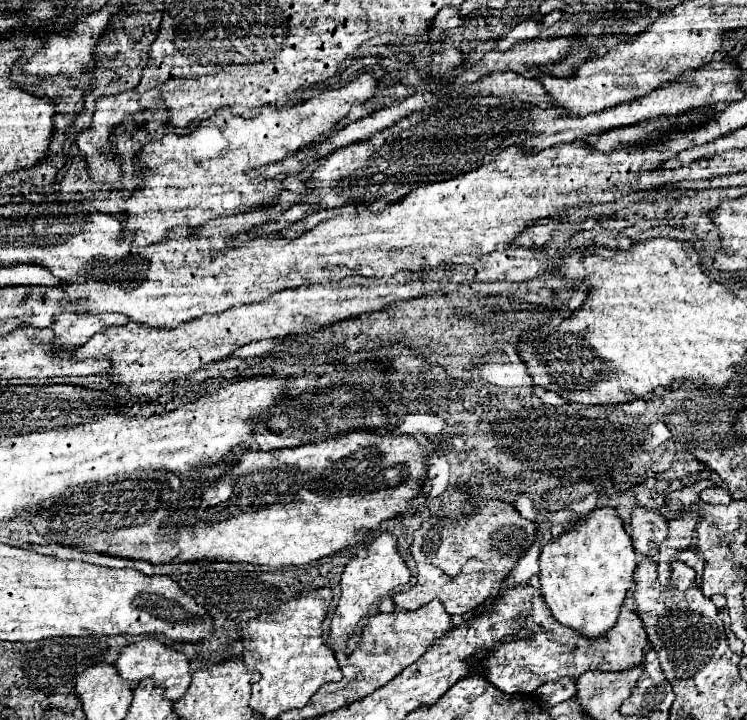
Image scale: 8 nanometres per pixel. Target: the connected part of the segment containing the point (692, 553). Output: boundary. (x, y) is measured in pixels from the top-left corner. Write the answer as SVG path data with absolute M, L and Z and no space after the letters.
M693 548L683 550L681 554L677 554L677 558L695 570L695 574L697 574L697 576L695 576L695 582L697 582L697 586L701 586L703 568L705 568L705 558L701 558L701 554L697 554L697 550L693 550Z

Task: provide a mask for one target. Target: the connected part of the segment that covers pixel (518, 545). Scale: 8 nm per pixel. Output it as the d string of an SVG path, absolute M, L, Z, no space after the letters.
M471 498L467 504L473 508L471 514L451 520L431 516L413 532L411 554L417 564L415 584L393 596L397 608L417 610L439 598L447 614L473 612L489 598L497 582L505 582L521 554L535 542L537 532L533 522L525 520L511 504L487 498Z

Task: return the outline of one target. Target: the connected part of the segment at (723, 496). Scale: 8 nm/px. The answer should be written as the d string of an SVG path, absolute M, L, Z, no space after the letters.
M713 486L713 488L705 488L701 492L701 500L705 504L729 504L731 502L731 496L725 488L719 488L719 486Z

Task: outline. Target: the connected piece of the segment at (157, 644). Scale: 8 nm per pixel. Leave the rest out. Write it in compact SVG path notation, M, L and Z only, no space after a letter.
M143 638L137 642L131 642L129 646L125 646L119 654L117 660L117 668L119 668L119 676L133 682L131 686L137 686L143 678L153 678L157 686L165 688L165 698L169 698L171 702L179 700L189 684L191 684L191 672L189 672L189 658L183 652L177 652L173 648L169 648L167 644L163 644L159 638Z

